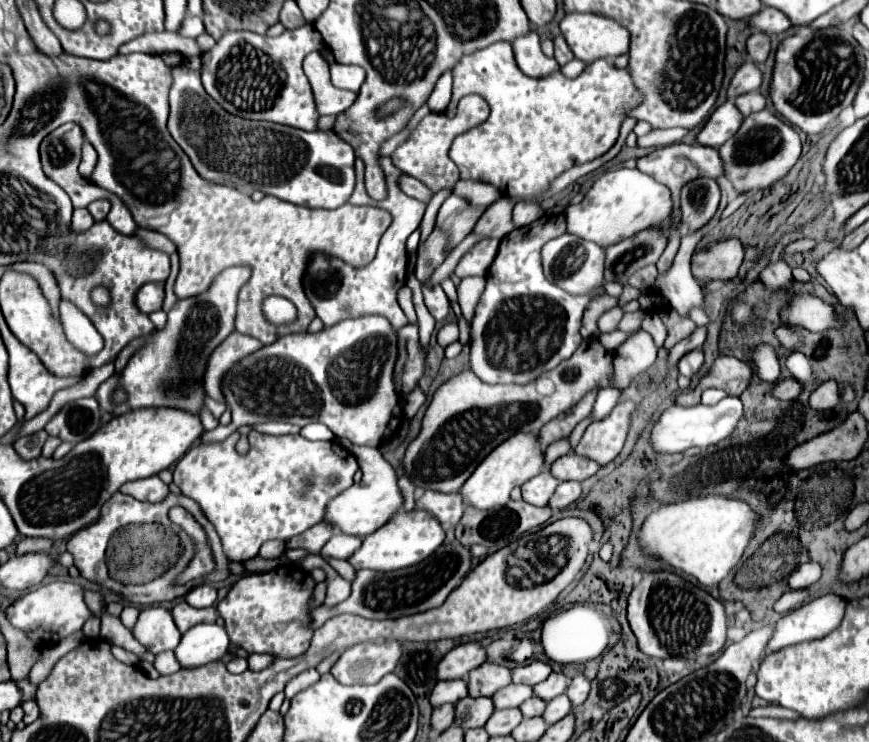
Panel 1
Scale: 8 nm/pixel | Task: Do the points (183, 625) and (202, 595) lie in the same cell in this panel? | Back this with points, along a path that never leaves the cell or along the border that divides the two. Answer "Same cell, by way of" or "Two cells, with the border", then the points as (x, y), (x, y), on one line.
Two cells, with the border (183, 600), (187, 602), (187, 604), (190, 604), (195, 608), (203, 609), (206, 607), (216, 605)

